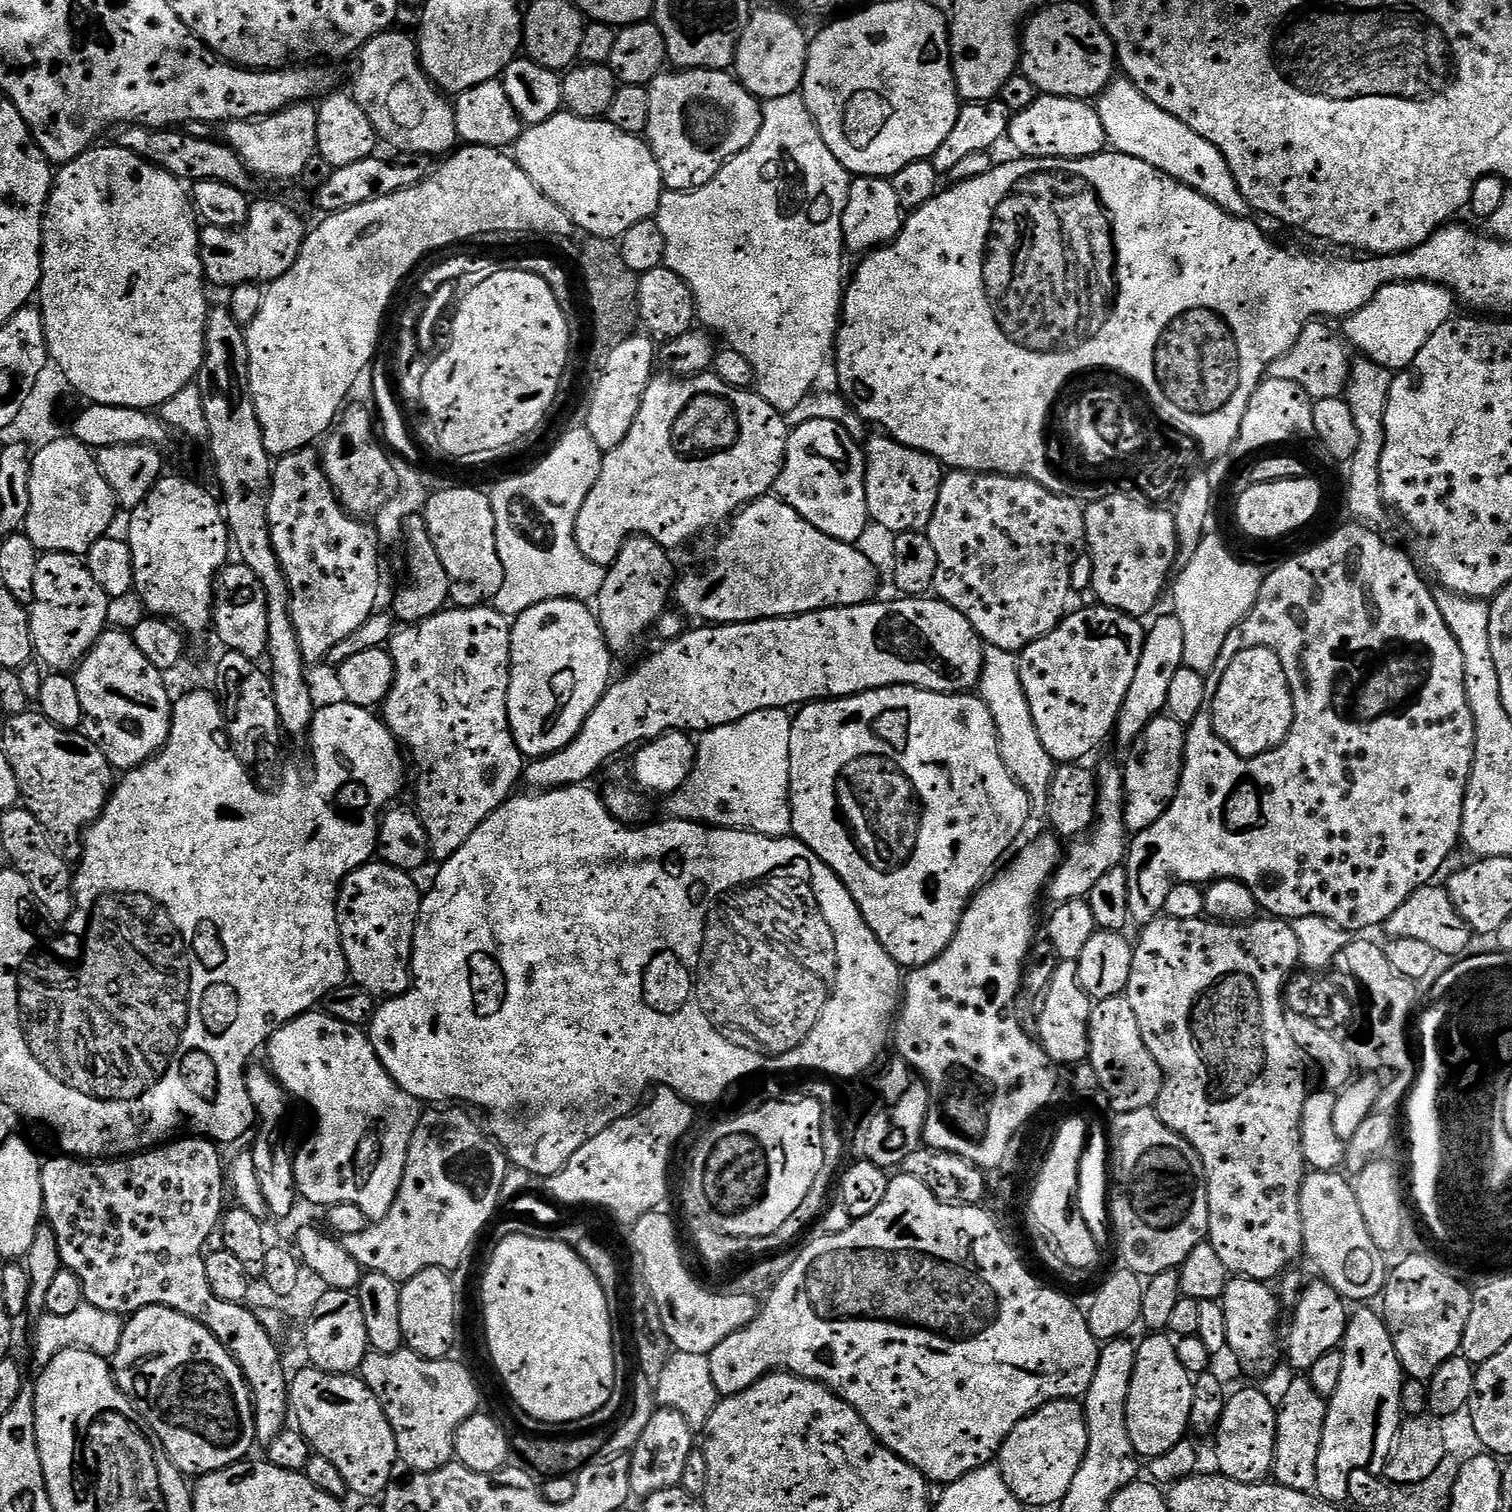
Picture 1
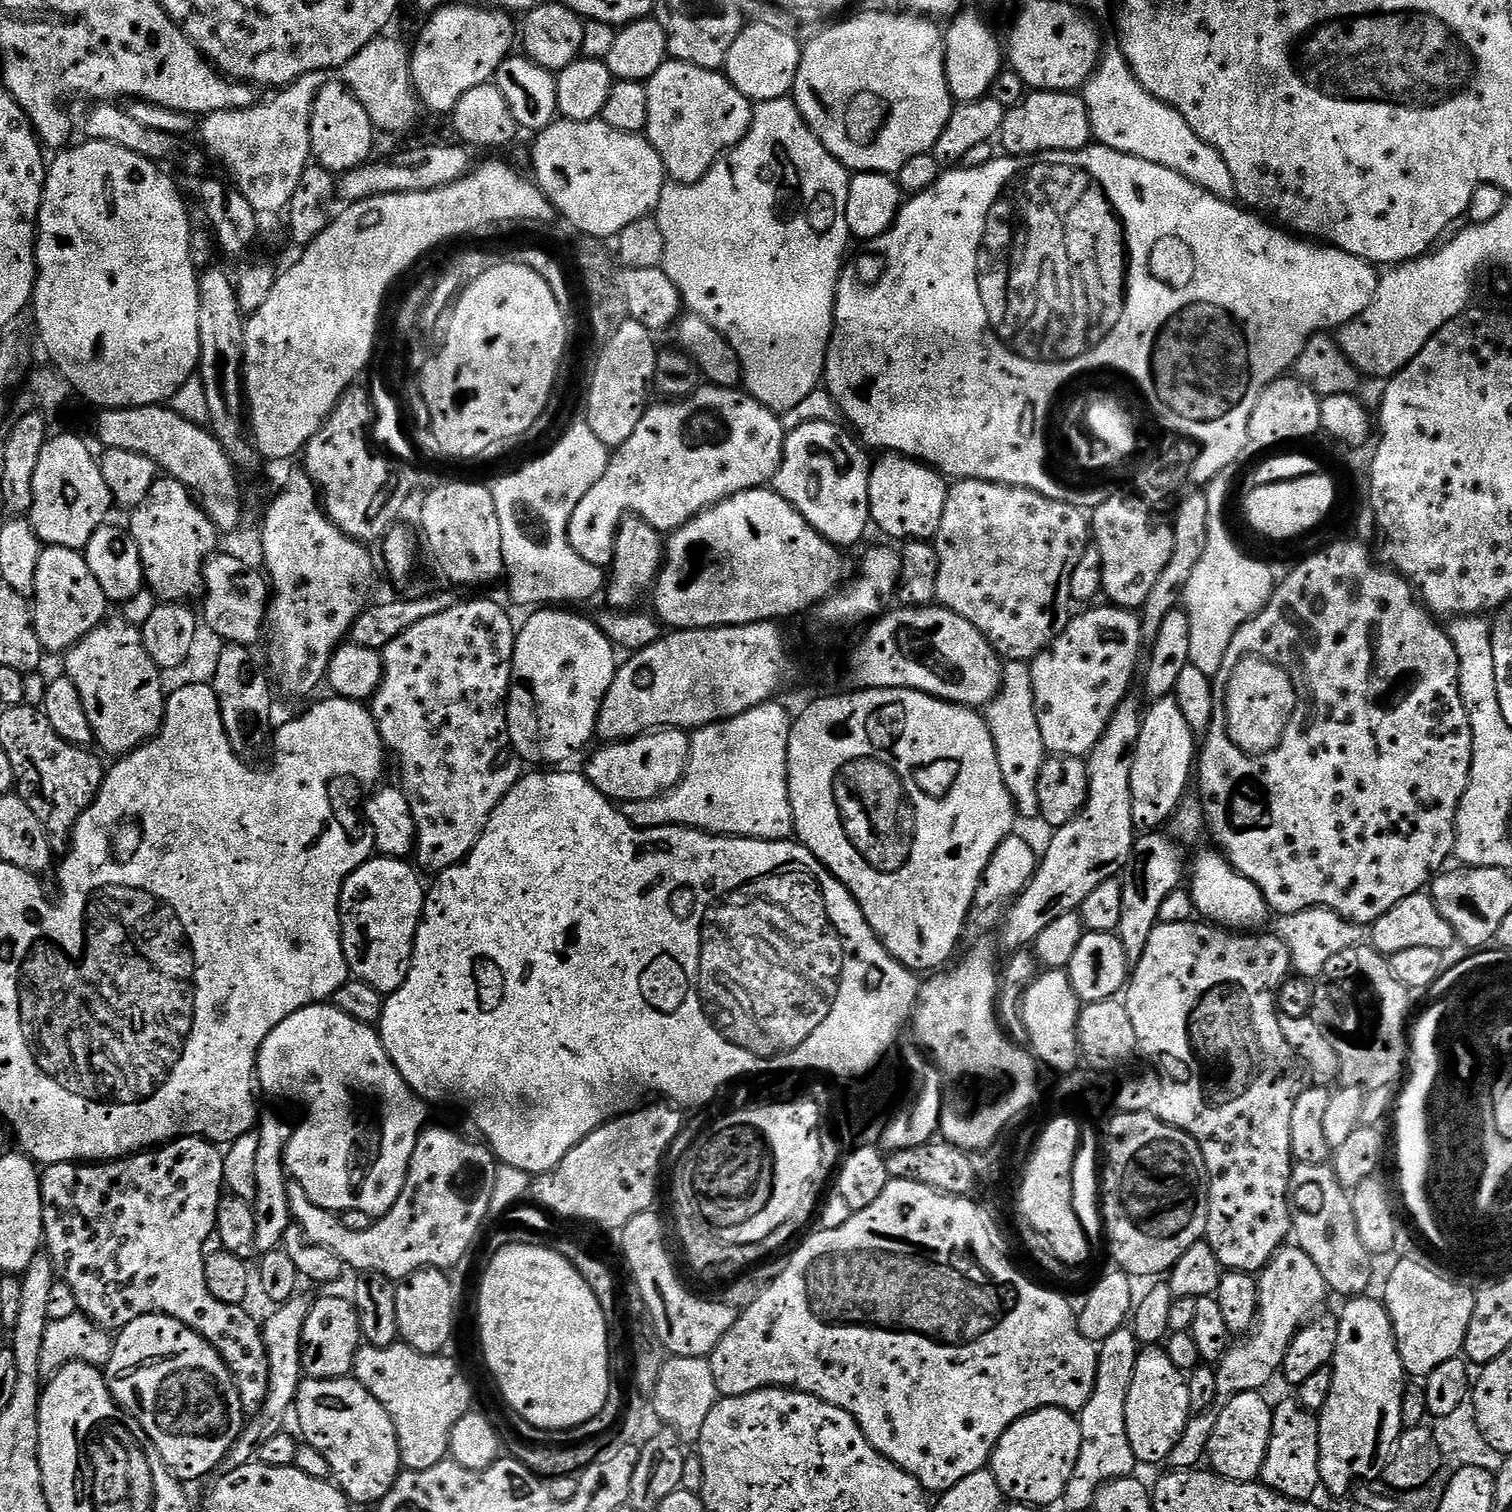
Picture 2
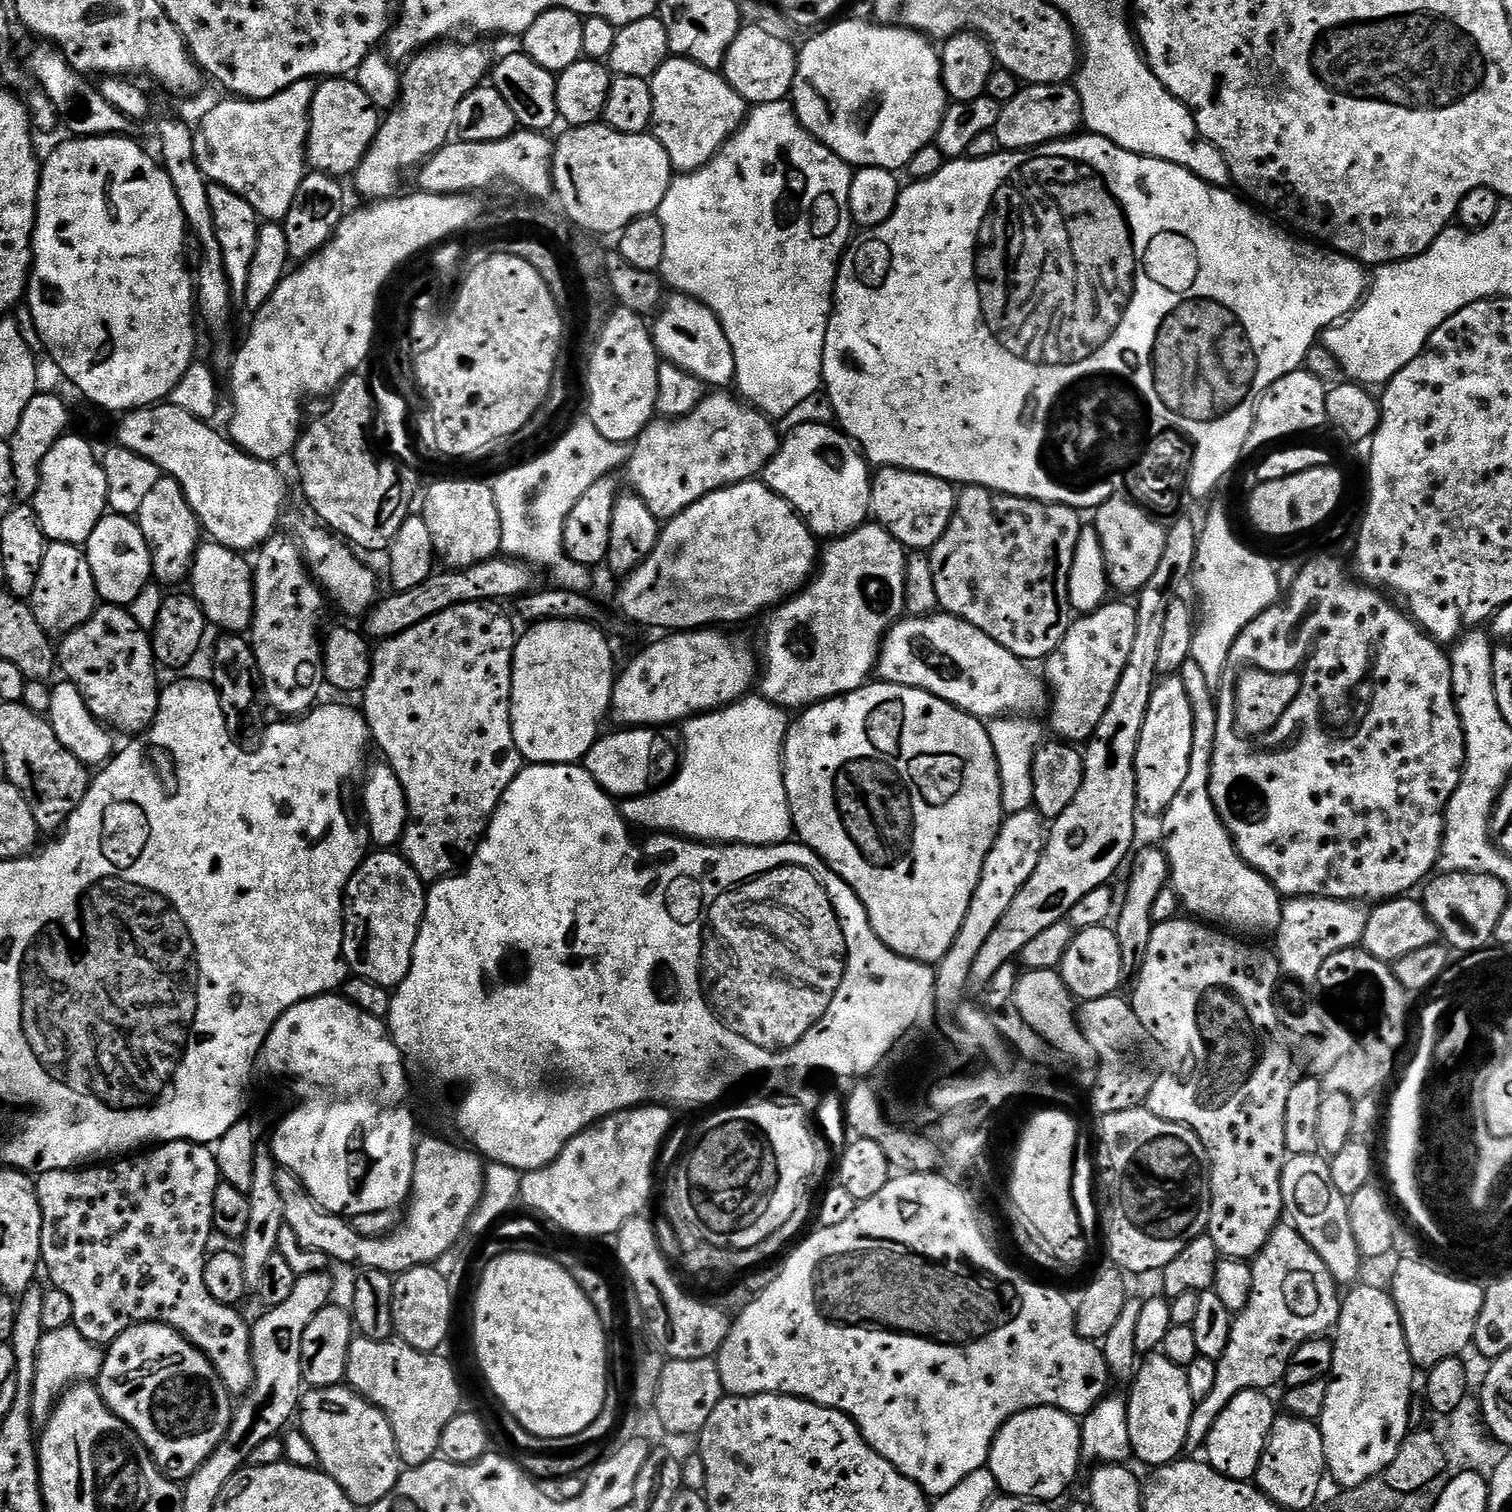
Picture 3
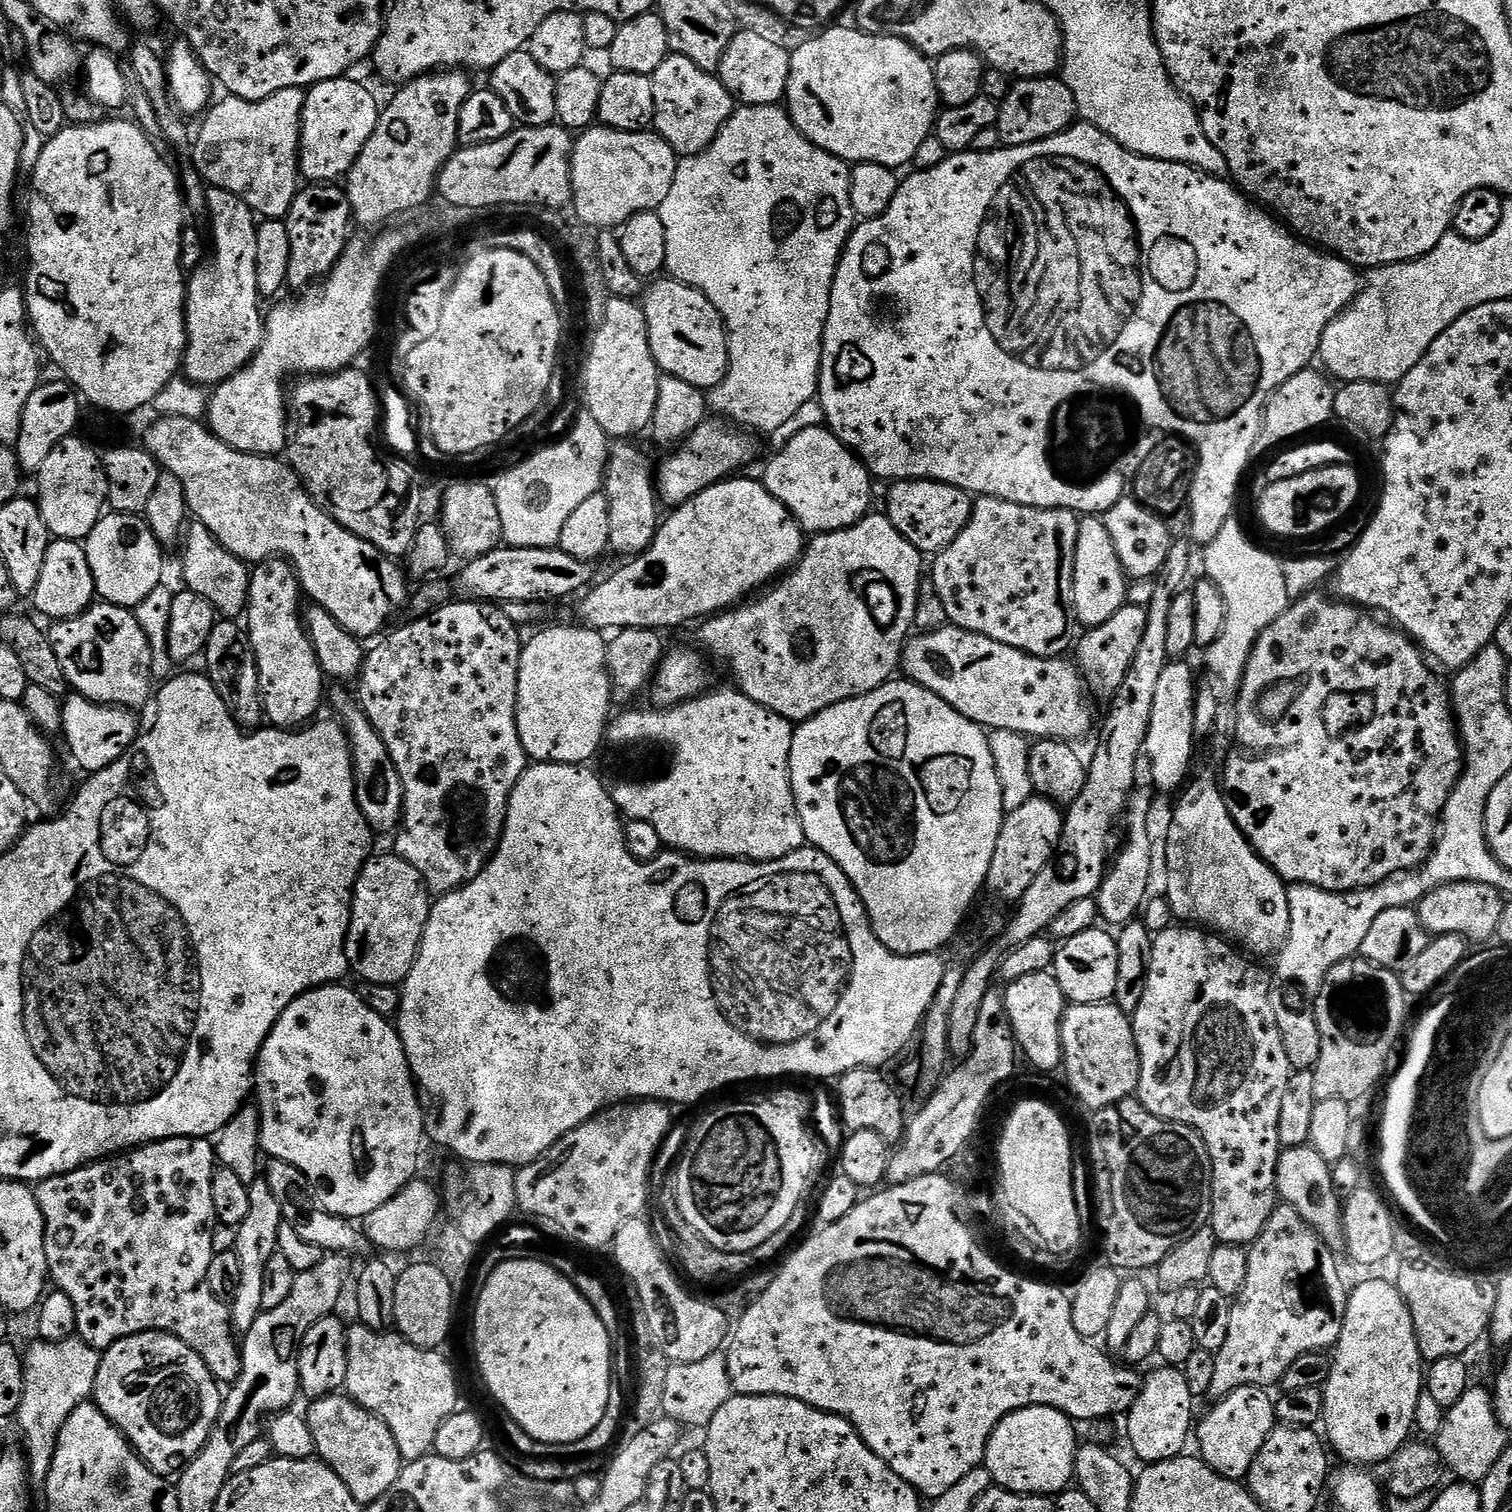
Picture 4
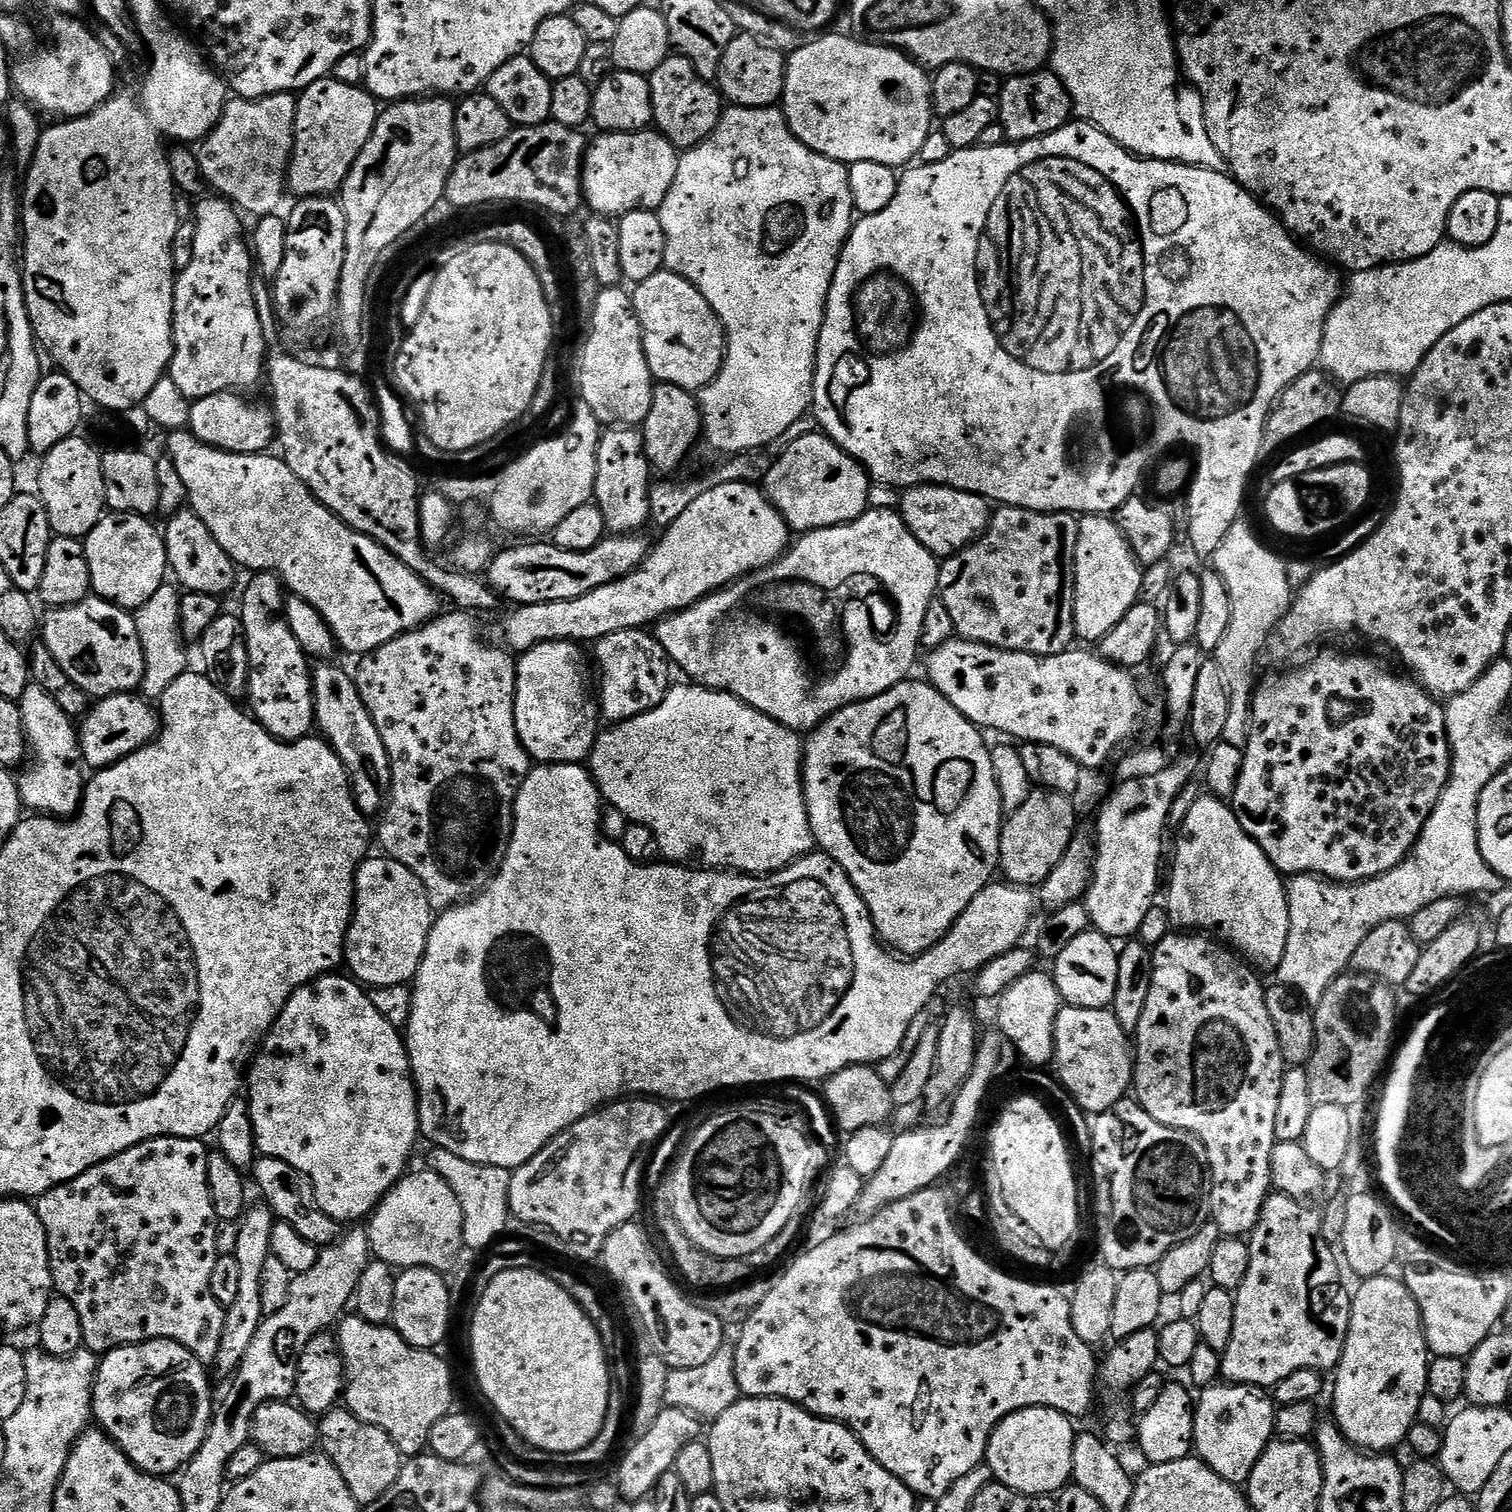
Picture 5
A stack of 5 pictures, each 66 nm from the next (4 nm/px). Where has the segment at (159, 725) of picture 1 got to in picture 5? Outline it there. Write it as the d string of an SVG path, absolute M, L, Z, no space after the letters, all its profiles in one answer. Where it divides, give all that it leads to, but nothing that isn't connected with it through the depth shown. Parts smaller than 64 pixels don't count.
M95 594L77 604L49 607L47 611L45 616L43 613L38 632L50 654L54 654L54 662L66 670L70 682L77 684L90 698L135 693L140 688L144 677L144 655L136 617L131 611Z

